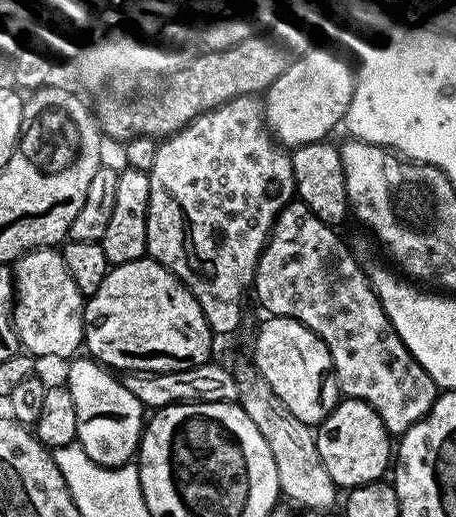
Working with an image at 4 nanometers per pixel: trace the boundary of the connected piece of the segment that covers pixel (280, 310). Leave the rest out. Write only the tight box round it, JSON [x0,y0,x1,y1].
[253,198,437,438]

